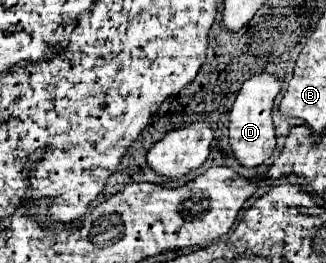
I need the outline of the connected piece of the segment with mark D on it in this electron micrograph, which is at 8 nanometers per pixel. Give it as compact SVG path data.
M266 71L256 73L250 79L246 79L242 83L242 89L238 91L234 107L230 111L230 145L232 145L236 159L244 167L256 167L264 163L276 147L272 107L274 107L274 99L278 93L280 93L280 87L276 87L276 75L266 73Z

